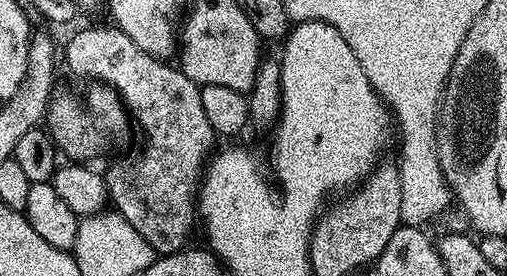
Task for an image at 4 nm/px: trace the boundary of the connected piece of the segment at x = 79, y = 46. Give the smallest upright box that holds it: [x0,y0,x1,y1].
[62,26,218,256]

